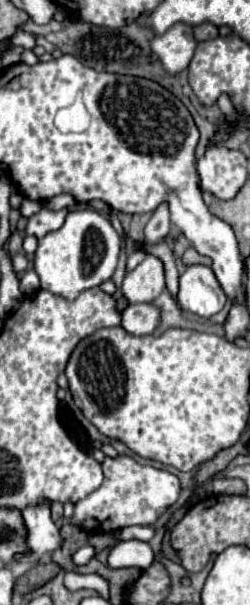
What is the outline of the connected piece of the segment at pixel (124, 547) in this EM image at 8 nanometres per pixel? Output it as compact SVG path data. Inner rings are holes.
M128 539L128 541L116 541L110 547L108 555L108 567L110 569L146 569L154 559L154 551L146 541Z

